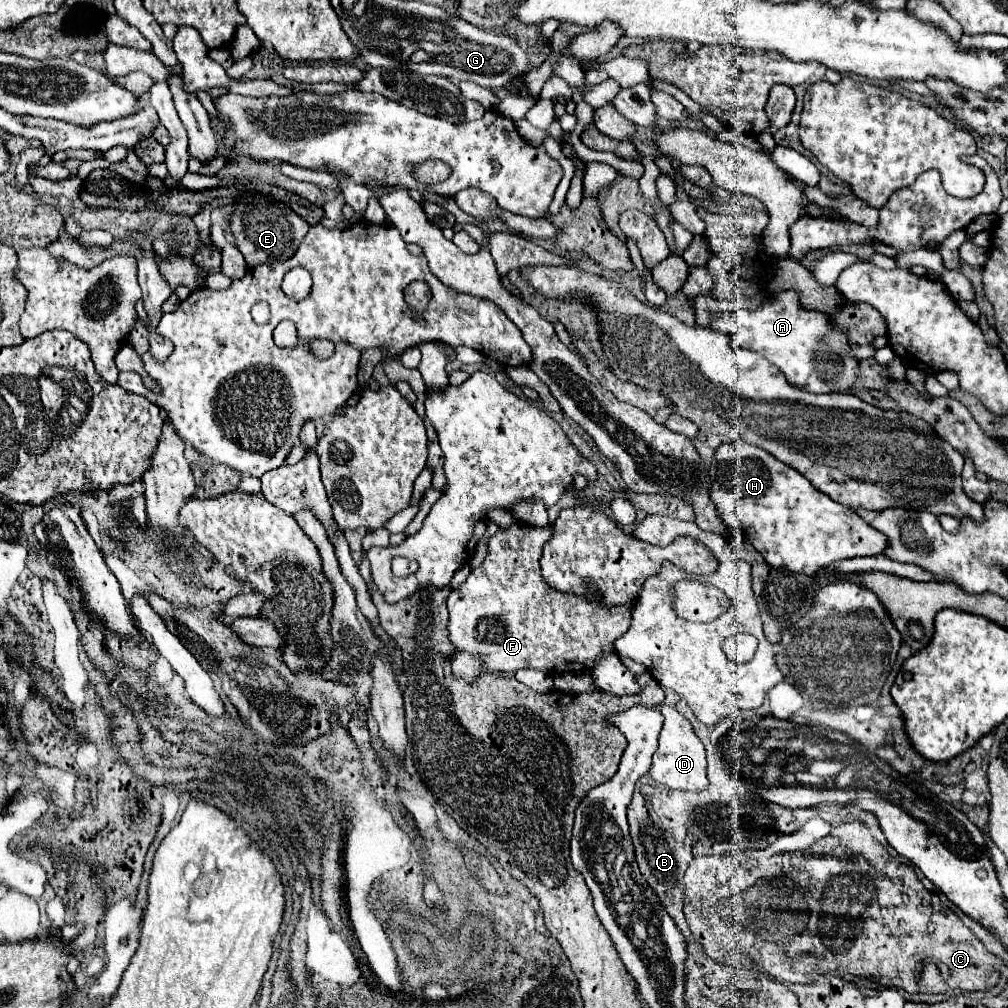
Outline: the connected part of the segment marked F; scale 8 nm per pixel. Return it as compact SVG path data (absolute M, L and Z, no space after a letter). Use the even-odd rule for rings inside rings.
M512 523L508 529L498 529L498 533L492 535L488 541L488 555L482 565L478 569L472 569L466 581L448 597L448 631L452 643L460 651L452 659L452 671L456 677L474 681L480 673L480 665L486 665L490 671L502 673L516 673L518 669L526 667L548 671L552 675L580 673L592 671L592 667L602 655L614 653L614 641L626 633L634 603L606 607L600 601L596 589L592 589L592 595L586 597L560 593L550 587L540 571L542 547L550 537L552 523L548 523L546 527L528 527L526 523Z

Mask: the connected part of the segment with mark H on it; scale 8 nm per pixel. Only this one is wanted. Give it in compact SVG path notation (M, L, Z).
M736 441L736 443L722 443L716 449L714 461L710 465L712 477L712 501L730 531L742 533L758 553L772 565L772 567L786 567L796 573L814 575L820 569L832 565L834 561L850 559L850 557L864 557L864 555L882 555L884 547L888 547L888 537L858 517L852 509L842 507L840 503L828 499L828 495L810 487L810 481L802 477L792 467L784 465L768 451L762 451L756 445Z

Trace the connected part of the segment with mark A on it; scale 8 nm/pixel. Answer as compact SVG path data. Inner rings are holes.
M788 289L770 295L766 303L754 311L736 309L716 313L710 329L728 335L732 347L756 351L778 365L794 387L812 393L848 393L854 387L854 379L860 375L860 361L848 355L848 337L844 331L836 331L828 319L828 313L804 309L798 293Z

